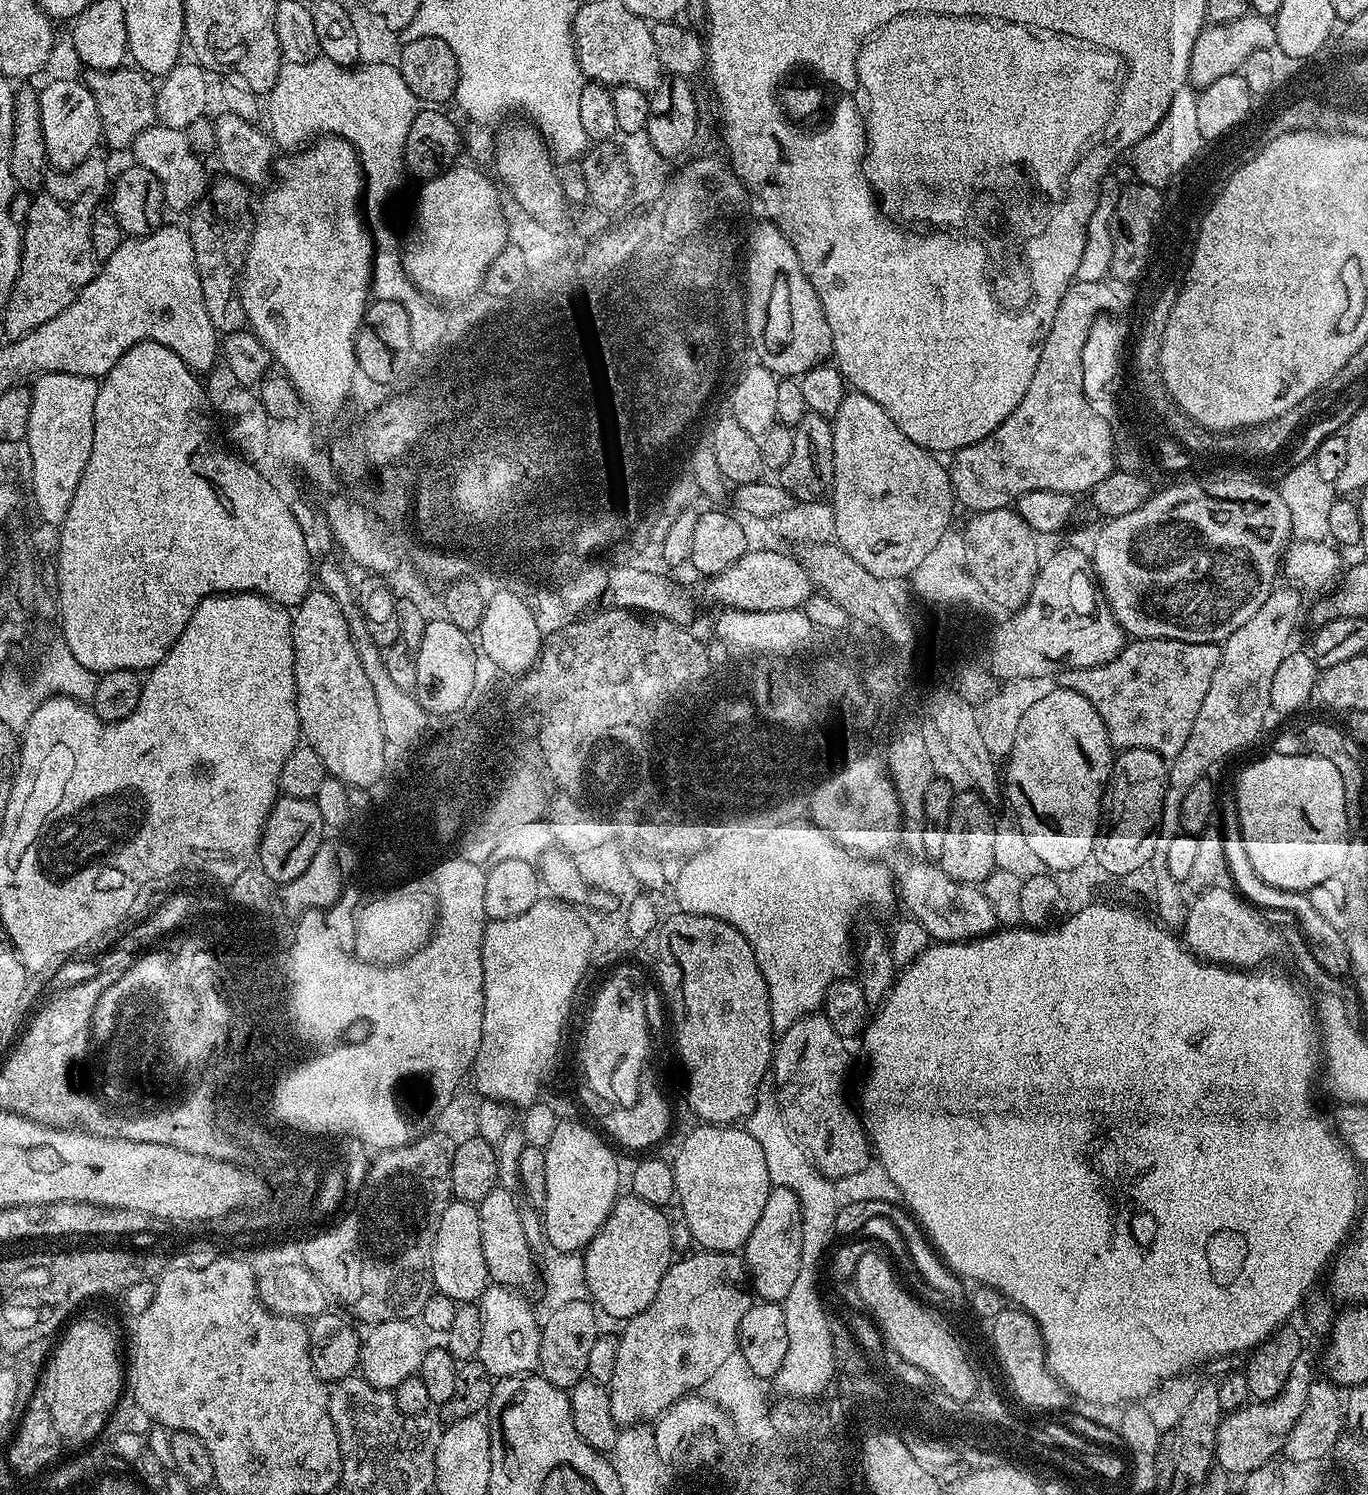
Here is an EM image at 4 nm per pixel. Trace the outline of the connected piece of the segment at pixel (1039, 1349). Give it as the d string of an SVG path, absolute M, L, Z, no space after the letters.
M1015 1306L1001 1307L1000 1313L990 1320L992 1325L992 1348L996 1351L996 1360L1012 1387L1017 1401L1024 1407L1042 1407L1056 1410L1070 1400L1063 1384L1052 1375L1048 1360L1044 1356L1044 1342L1040 1339L1040 1329L1034 1318Z

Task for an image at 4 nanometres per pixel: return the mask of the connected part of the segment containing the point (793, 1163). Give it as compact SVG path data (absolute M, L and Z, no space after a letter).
M757 1099L756 1109L748 1115L746 1121L747 1132L754 1136L755 1141L762 1146L763 1157L766 1158L766 1167L769 1171L771 1183L777 1188L787 1188L800 1203L802 1214L802 1238L804 1239L804 1265L799 1279L788 1296L788 1307L785 1308L786 1330L796 1340L804 1340L804 1334L822 1334L828 1324L825 1306L816 1302L813 1291L813 1265L821 1265L825 1259L824 1251L828 1248L828 1239L834 1236L834 1220L838 1209L836 1202L837 1185L823 1176L815 1164L808 1158L808 1153L800 1147L799 1140L791 1135L784 1124L784 1116L779 1112L775 1099Z

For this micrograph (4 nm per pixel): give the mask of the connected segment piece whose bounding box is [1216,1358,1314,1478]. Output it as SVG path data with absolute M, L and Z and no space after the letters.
M1298 1359L1294 1366L1290 1366L1290 1378L1275 1398L1249 1402L1221 1419L1216 1435L1216 1464L1219 1467L1244 1478L1258 1467L1275 1461L1283 1453L1284 1443L1288 1441L1294 1422L1298 1422L1298 1414L1302 1414L1306 1398L1310 1394L1310 1386L1314 1383L1312 1368L1306 1360Z

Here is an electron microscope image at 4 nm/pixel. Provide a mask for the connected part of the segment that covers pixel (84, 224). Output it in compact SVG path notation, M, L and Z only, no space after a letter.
M100 154L87 156L69 172L52 174L43 189L35 193L29 214L22 224L20 273L12 287L8 304L2 309L4 332L19 338L38 330L54 314L62 314L70 302L96 277L98 261L92 253L90 226L100 200L110 188L108 164Z

